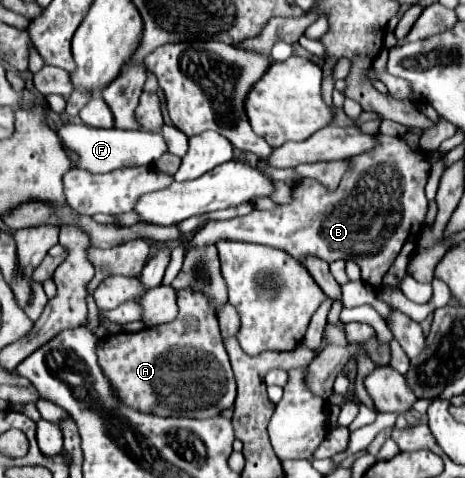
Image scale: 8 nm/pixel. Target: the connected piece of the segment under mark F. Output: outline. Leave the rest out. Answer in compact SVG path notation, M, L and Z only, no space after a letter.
M67 123L61 125L57 129L57 135L65 147L65 151L73 151L79 157L79 165L73 167L81 167L89 173L109 173L113 169L121 169L121 167L137 167L137 165L153 165L157 163L157 159L167 153L167 145L163 141L163 137L159 133L149 133L149 131L123 131L123 129L95 129L95 127L87 127L83 123Z

